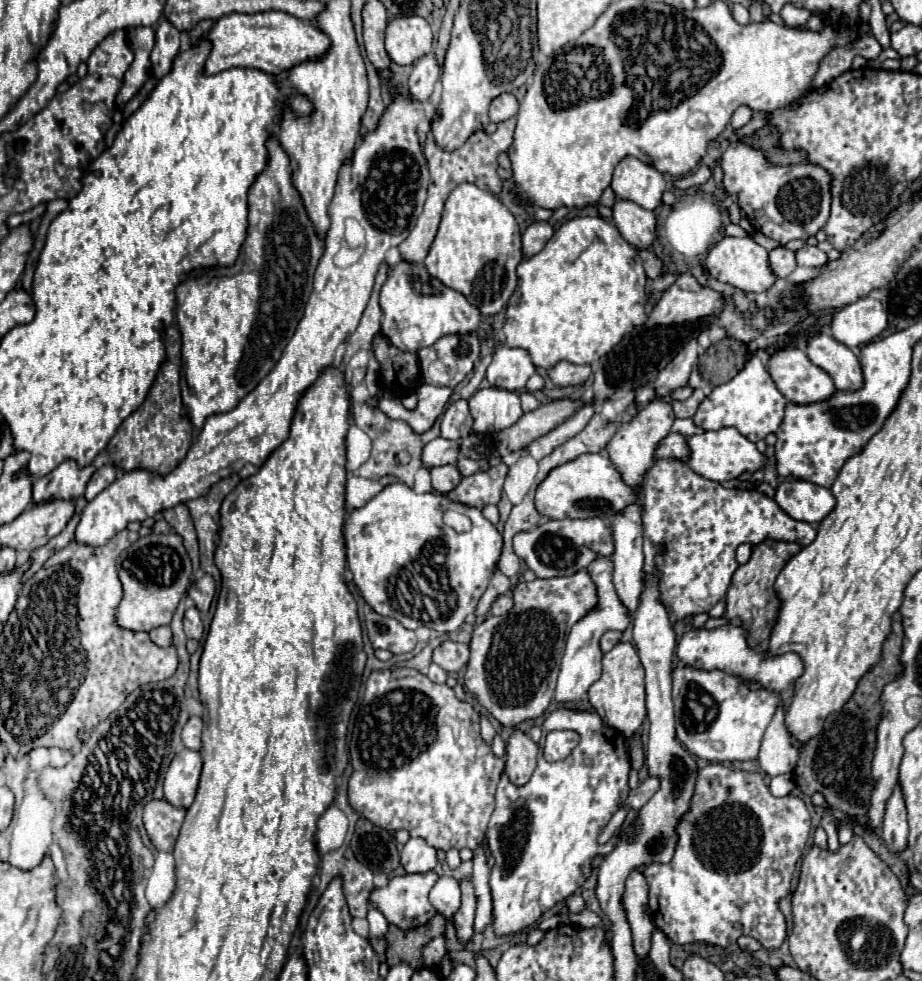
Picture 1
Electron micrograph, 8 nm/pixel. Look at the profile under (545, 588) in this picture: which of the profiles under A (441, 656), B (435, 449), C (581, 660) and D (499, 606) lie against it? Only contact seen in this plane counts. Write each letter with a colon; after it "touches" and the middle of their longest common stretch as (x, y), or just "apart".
A: touches (468, 655)
B: apart
C: touches (571, 628)
D: touches (508, 611)

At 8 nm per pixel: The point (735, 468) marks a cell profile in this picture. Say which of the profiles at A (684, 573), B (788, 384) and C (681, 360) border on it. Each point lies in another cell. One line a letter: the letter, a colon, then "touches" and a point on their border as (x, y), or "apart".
A: touches (701, 475)
B: apart
C: apart

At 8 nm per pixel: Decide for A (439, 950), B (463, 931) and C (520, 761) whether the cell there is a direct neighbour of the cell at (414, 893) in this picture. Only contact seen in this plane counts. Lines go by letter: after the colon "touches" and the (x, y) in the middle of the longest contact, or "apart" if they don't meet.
A: apart
B: apart
C: apart

